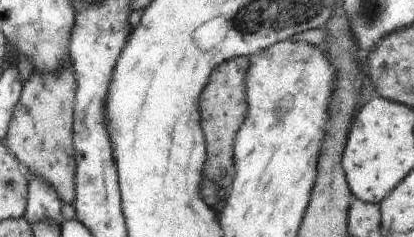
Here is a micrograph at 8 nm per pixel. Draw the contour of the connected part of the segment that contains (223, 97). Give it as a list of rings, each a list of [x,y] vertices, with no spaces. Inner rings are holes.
[[[237,57],[212,68],[210,82],[205,85],[199,99],[202,129],[209,150],[207,164],[204,166],[204,176],[211,182],[217,183],[220,188],[232,186],[235,176],[234,140],[248,113],[246,72],[249,65],[251,62],[248,57]]]

